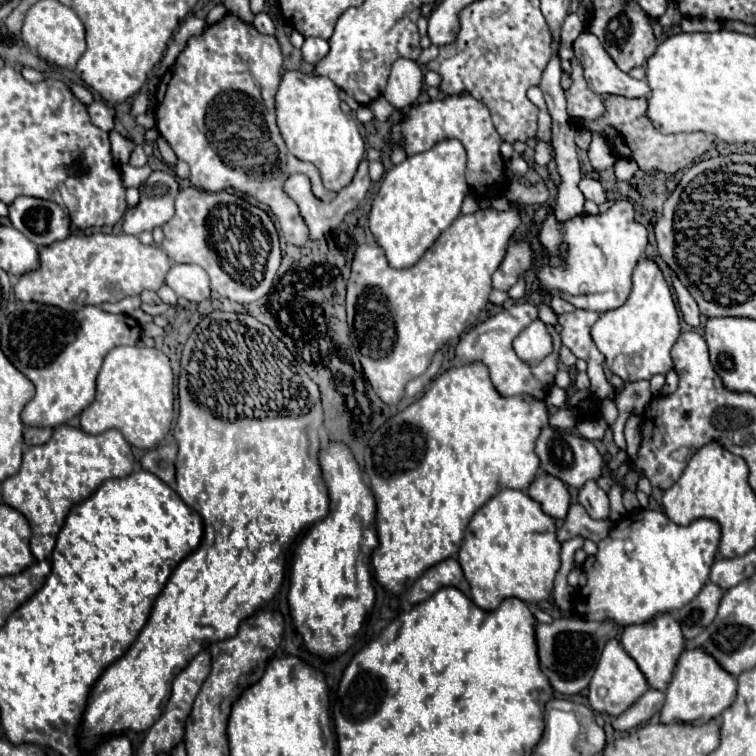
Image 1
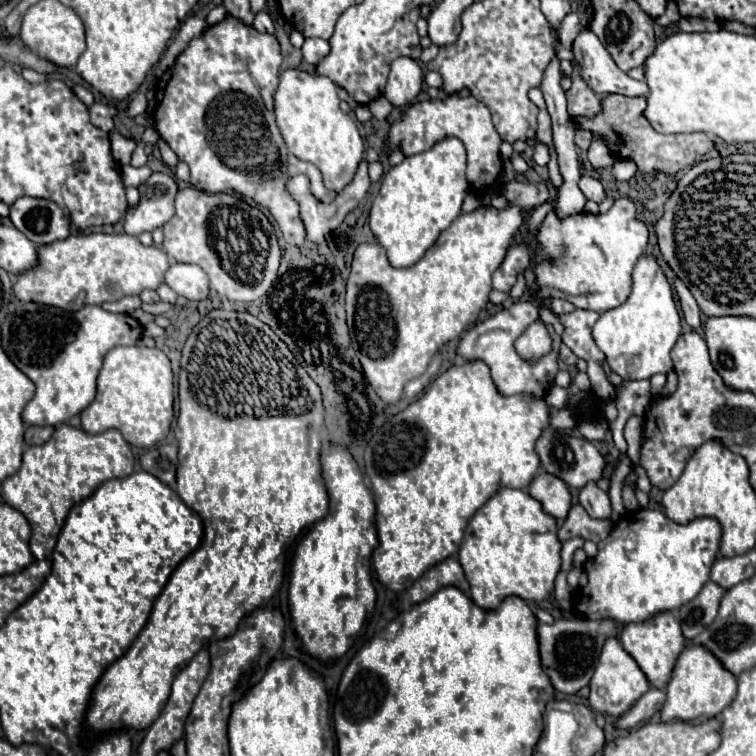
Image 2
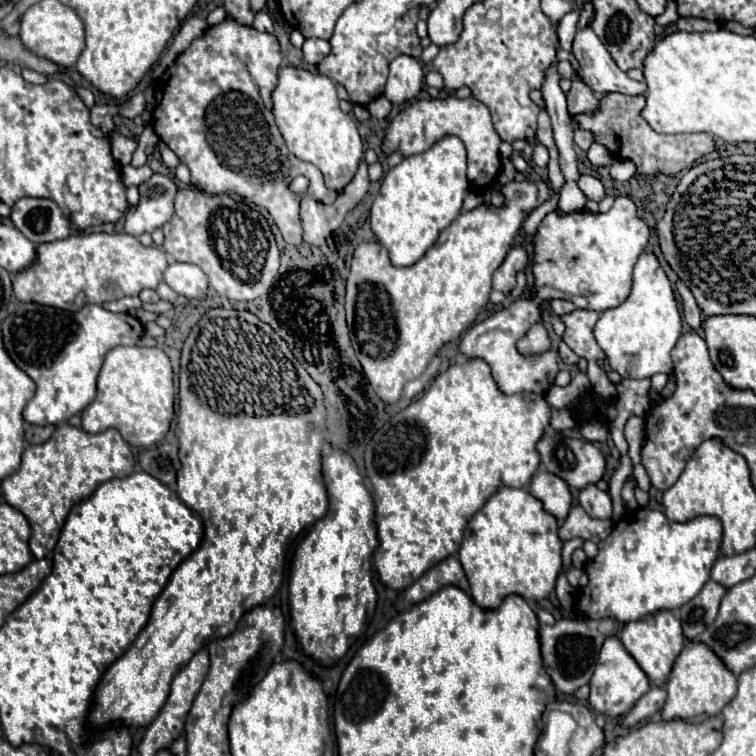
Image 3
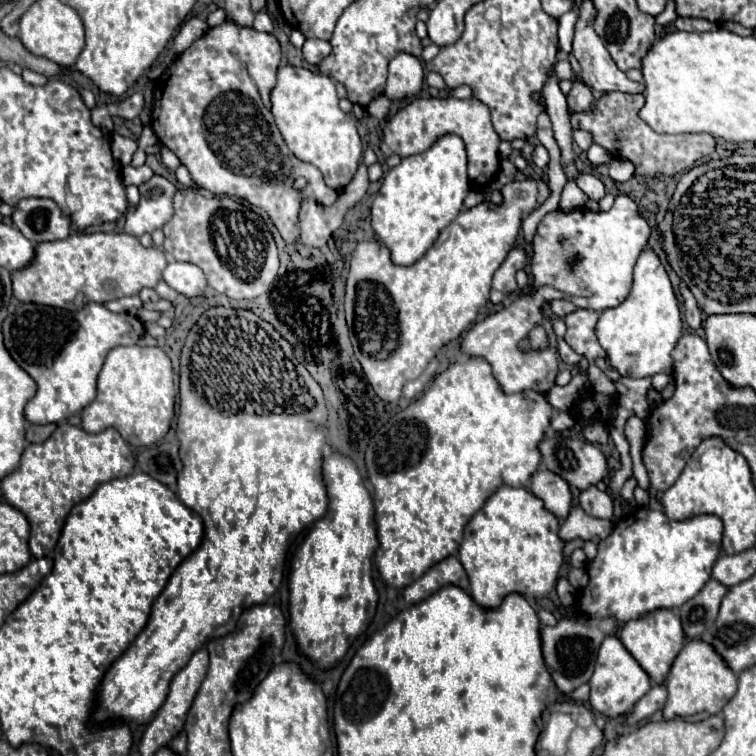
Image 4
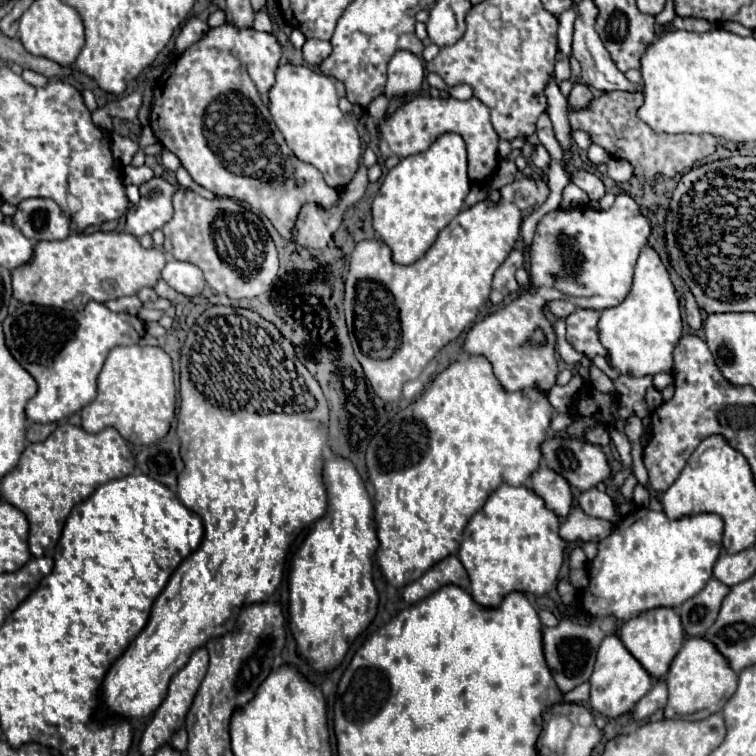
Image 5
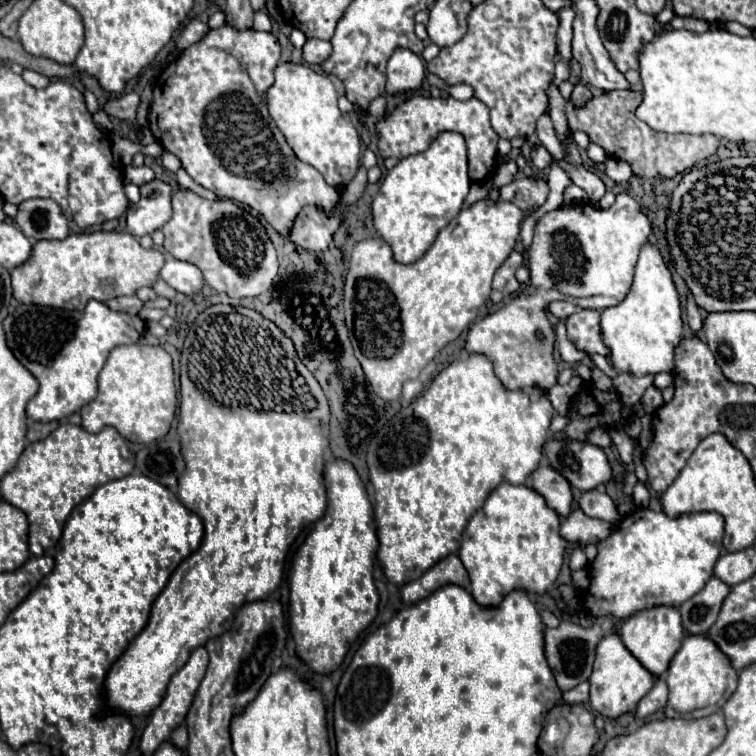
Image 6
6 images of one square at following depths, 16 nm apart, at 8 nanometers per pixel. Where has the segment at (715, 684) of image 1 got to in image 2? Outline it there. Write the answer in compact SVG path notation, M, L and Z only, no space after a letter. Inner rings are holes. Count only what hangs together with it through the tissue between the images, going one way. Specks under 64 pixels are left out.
M690 646L680 654L672 680L666 686L666 702L662 706L662 722L688 722L696 718L718 716L736 698L736 676L730 674L706 648Z

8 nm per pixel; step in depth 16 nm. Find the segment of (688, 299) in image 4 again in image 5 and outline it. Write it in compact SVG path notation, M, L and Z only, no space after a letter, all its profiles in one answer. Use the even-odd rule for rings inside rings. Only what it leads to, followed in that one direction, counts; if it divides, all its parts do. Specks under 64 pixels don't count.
M688 288L684 290L684 308L686 308L686 322L692 330L700 330L702 328L702 314L700 308L692 296L692 292L688 292Z

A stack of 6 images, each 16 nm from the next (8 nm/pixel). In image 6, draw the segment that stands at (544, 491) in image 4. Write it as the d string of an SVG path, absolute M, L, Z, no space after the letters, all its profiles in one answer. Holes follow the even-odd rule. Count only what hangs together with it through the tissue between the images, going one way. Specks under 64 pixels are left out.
M540 464L540 468L532 474L532 488L546 500L548 508L552 508L558 516L566 518L572 506L572 492L568 480L558 472L552 472L548 464Z

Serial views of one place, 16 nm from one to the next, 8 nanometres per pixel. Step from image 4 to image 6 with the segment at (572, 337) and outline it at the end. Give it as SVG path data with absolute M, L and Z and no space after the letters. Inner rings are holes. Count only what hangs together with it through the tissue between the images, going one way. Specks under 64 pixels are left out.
M578 308L574 314L566 318L568 340L586 354L602 354L608 356L608 348L604 348L600 340L600 312Z

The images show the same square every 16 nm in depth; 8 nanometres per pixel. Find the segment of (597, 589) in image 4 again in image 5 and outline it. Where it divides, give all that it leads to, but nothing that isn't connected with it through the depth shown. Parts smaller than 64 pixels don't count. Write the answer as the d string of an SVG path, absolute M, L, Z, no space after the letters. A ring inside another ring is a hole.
M638 508L620 520L614 532L598 544L598 556L588 562L590 584L580 598L580 606L592 618L614 616L622 622L640 616L652 608L678 608L684 600L690 600L704 588L712 578L714 562L722 552L722 532L724 522L718 514L694 514L682 520L670 520L664 512L654 512L650 508Z

